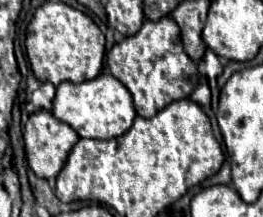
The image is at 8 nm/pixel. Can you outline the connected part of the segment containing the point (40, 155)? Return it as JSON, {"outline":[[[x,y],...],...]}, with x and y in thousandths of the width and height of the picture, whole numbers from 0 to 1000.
{"outline":[[[156,502],[156,512],[133,512],[110,530],[110,558],[95,567],[95,613],[87,613],[87,641],[95,641],[95,705],[103,705],[103,751],[110,770],[125,779],[125,797],[141,816],[163,816],[163,825],[202,825],[224,806],[224,788],[240,779],[247,760],[247,733],[270,696],[270,677],[300,650],[300,622],[285,594],[270,594],[255,567],[209,548],[209,530],[179,502]]]}

